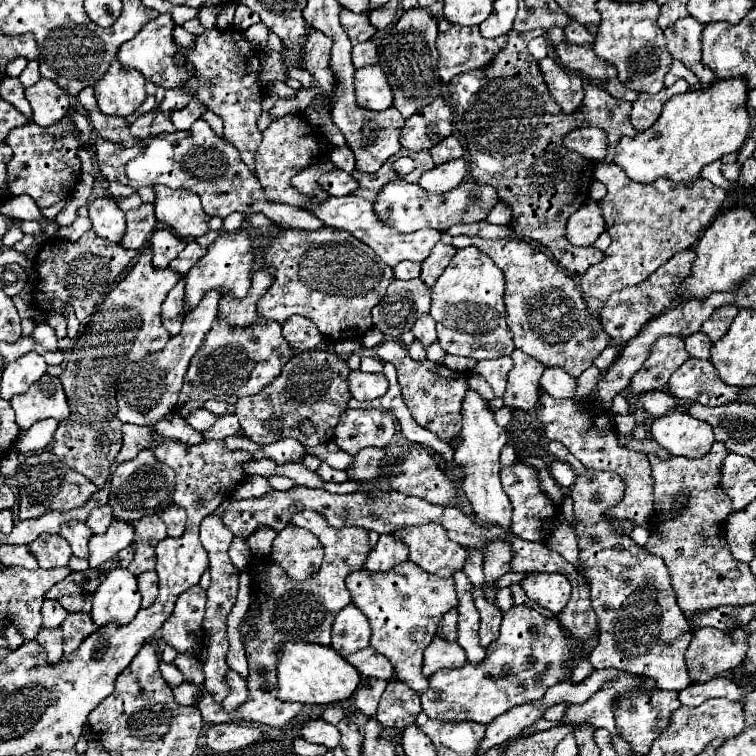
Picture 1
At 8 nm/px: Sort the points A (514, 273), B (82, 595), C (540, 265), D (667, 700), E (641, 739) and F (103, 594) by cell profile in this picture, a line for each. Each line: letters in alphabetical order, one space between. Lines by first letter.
A C
B
D E
F

